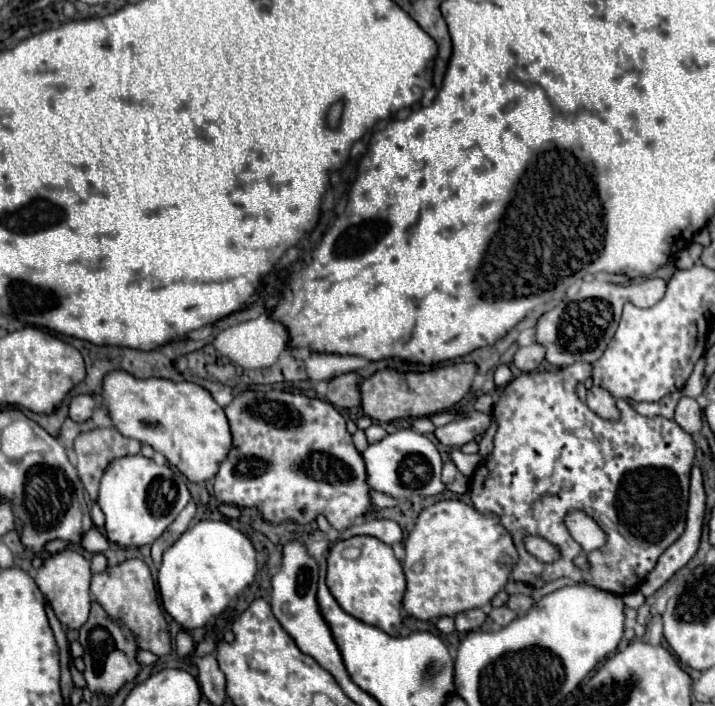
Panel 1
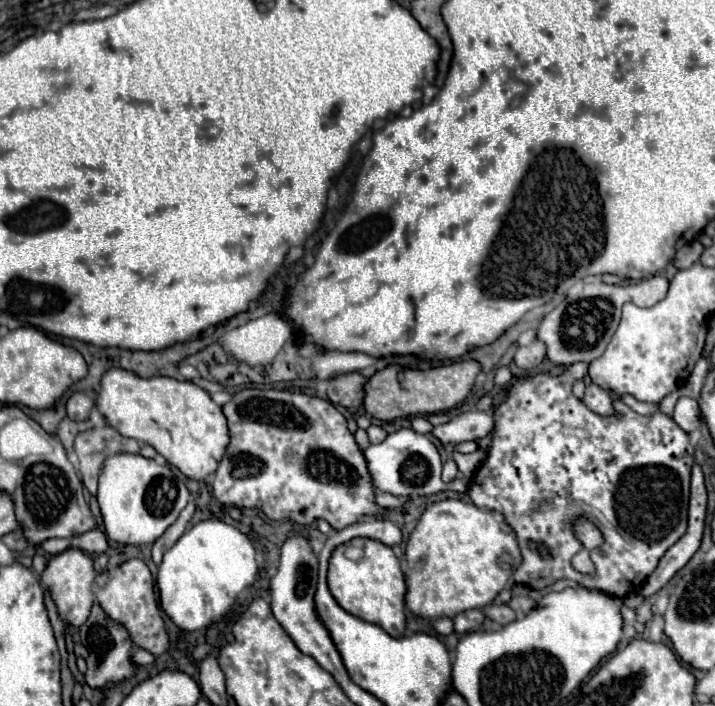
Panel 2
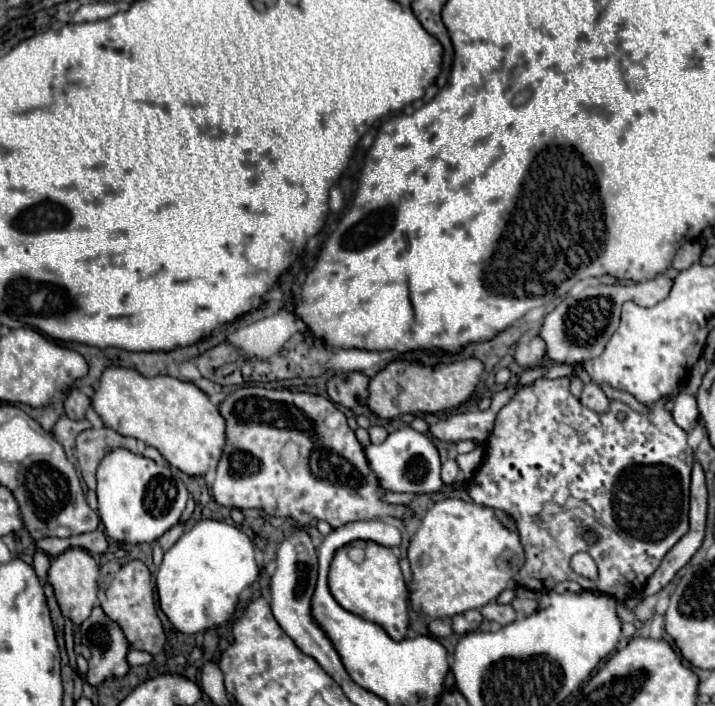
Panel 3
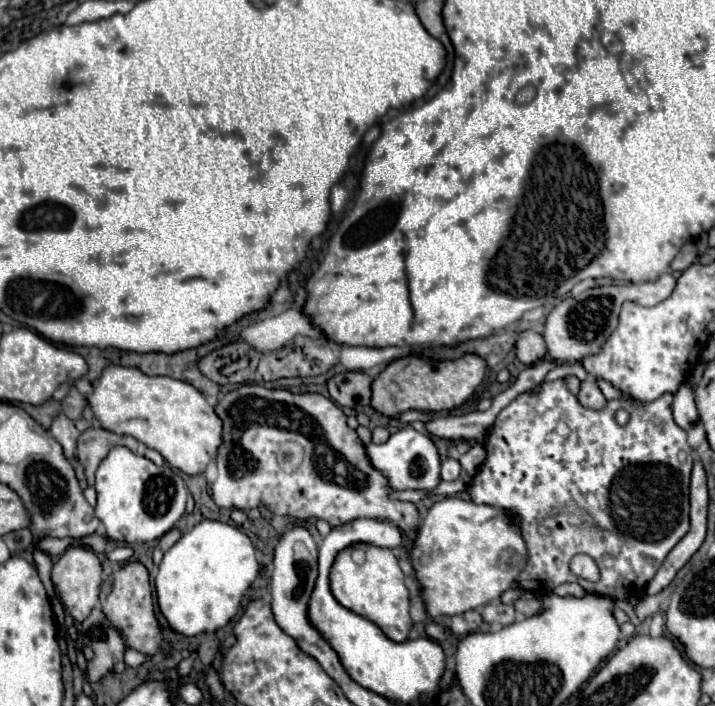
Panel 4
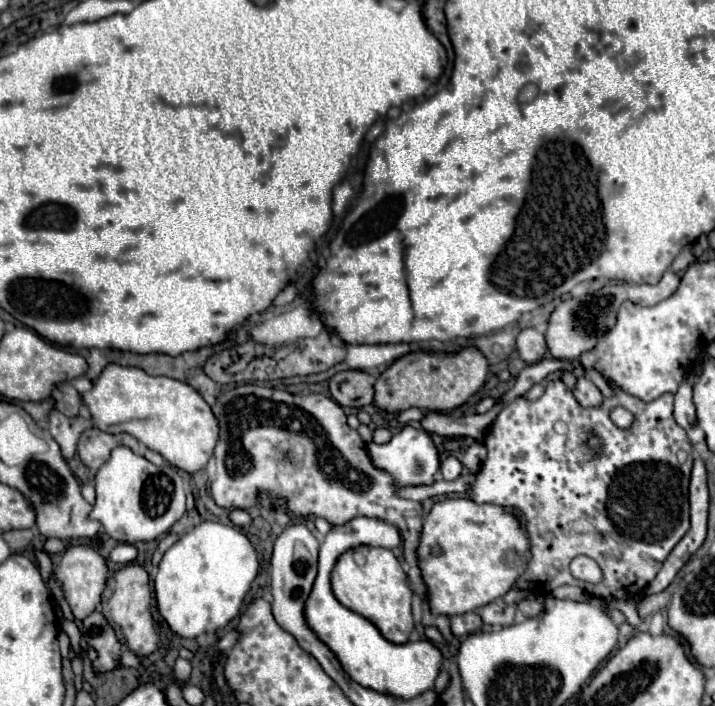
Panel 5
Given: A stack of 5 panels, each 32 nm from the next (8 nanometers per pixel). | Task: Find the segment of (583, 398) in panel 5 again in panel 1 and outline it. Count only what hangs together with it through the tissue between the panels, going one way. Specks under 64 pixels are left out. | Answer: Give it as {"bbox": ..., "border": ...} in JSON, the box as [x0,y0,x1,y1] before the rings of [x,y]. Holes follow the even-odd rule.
{"bbox":[586,386,620,420],"border":[[[594,386],[592,390],[588,390],[586,404],[592,412],[596,412],[604,420],[620,420],[620,410],[616,406],[614,396],[600,386]]]}

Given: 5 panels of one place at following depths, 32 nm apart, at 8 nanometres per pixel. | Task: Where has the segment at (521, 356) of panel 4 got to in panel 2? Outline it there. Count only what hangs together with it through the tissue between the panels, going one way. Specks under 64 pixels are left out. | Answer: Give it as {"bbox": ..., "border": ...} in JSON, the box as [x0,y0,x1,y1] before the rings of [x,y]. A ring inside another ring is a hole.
{"bbox":[514,340,546,372],"border":[[[534,340],[532,344],[528,346],[520,346],[514,354],[514,362],[518,368],[522,368],[524,372],[530,372],[534,370],[536,366],[540,366],[540,362],[544,360],[546,356],[546,348],[544,344],[540,344],[540,340]]]}

